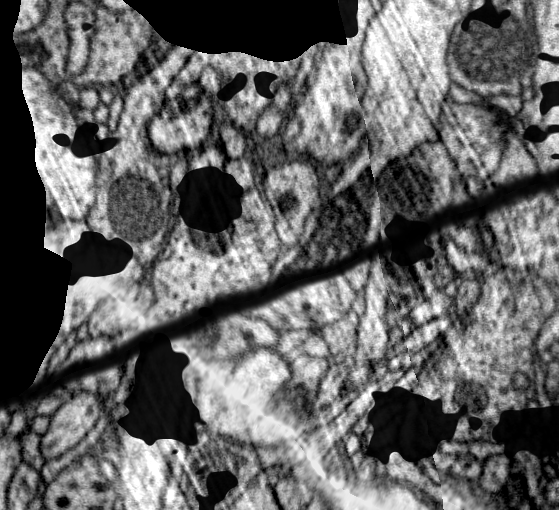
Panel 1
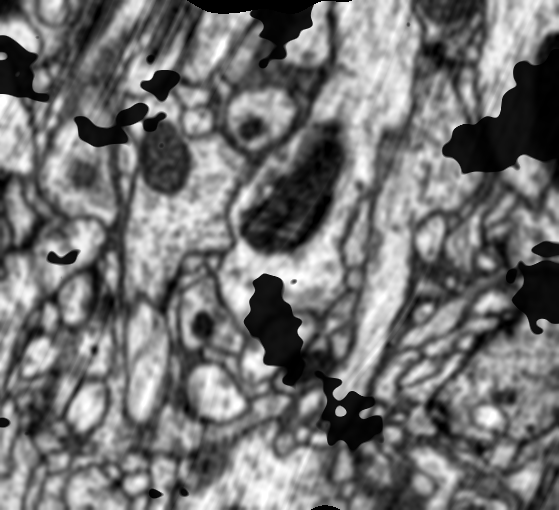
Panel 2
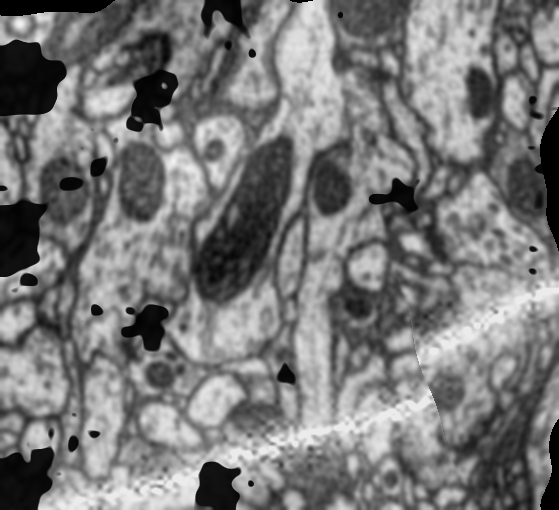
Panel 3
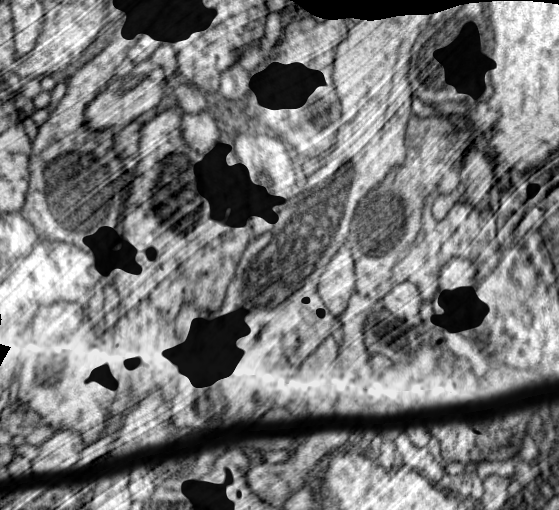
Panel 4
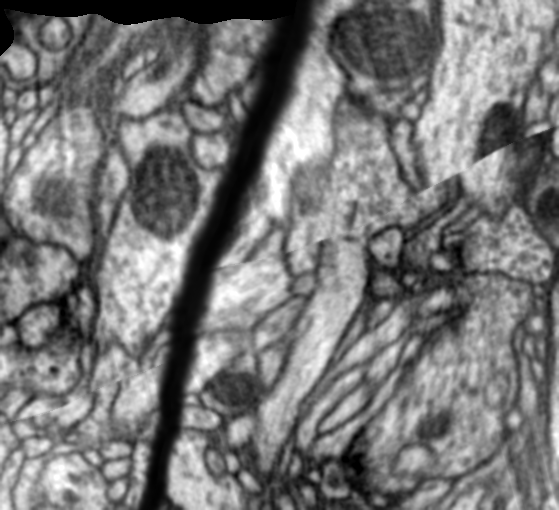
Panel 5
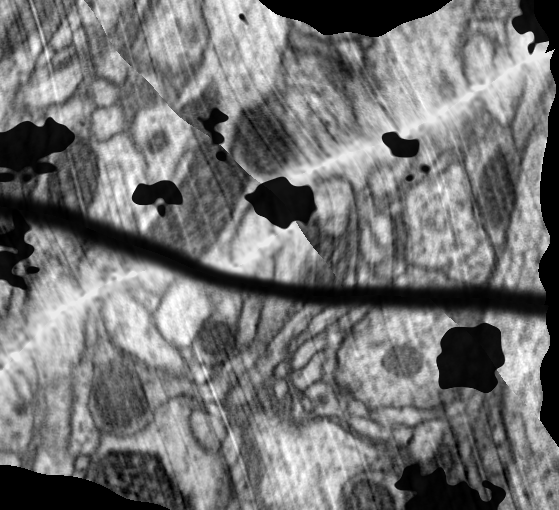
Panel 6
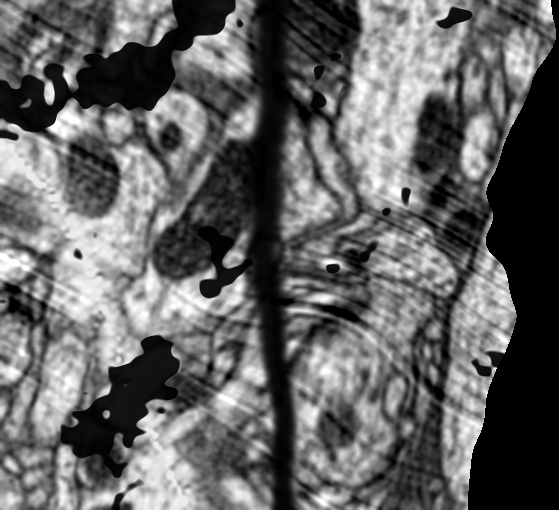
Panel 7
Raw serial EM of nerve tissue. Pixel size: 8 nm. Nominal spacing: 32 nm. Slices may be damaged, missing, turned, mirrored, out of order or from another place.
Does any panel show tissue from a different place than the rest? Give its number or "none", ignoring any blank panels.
none

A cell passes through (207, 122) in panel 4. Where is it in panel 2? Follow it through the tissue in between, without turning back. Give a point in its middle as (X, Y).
(199, 122)

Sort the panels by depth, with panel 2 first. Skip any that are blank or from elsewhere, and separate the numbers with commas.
2, 5, 7, 3, 6, 1, 4

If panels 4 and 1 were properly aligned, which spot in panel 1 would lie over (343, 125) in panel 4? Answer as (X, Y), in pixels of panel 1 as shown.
(370, 94)

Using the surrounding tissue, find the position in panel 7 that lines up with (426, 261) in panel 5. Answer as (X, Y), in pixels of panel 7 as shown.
(314, 265)

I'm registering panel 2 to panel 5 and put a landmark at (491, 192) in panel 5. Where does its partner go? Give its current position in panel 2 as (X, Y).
(525, 167)

